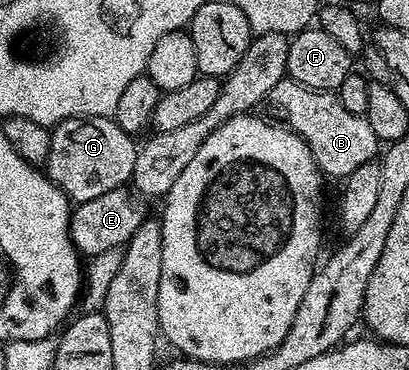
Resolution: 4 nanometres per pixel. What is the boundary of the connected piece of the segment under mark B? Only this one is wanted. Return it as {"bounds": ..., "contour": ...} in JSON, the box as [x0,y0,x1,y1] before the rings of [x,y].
{"bounds":[267,75,379,179],"contour":[[[286,75],[279,83],[275,83],[275,87],[271,87],[267,101],[285,116],[284,124],[304,139],[307,147],[311,147],[311,155],[315,155],[317,165],[326,178],[343,179],[351,175],[355,167],[363,167],[363,163],[374,160],[378,156],[379,142],[375,131],[371,131],[371,123],[366,117],[351,115],[351,111],[347,111],[347,107],[343,107],[343,103],[337,98],[336,92],[328,89],[308,89],[303,87],[303,83],[292,81]]]}

